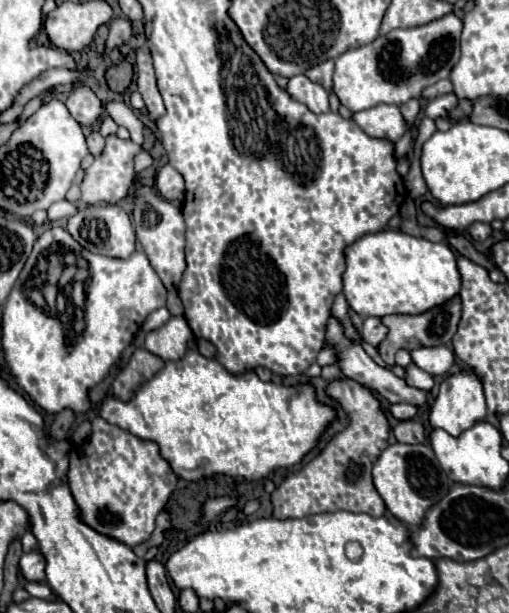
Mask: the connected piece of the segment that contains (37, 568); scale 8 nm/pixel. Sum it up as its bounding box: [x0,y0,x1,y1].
[19,550,45,582]

